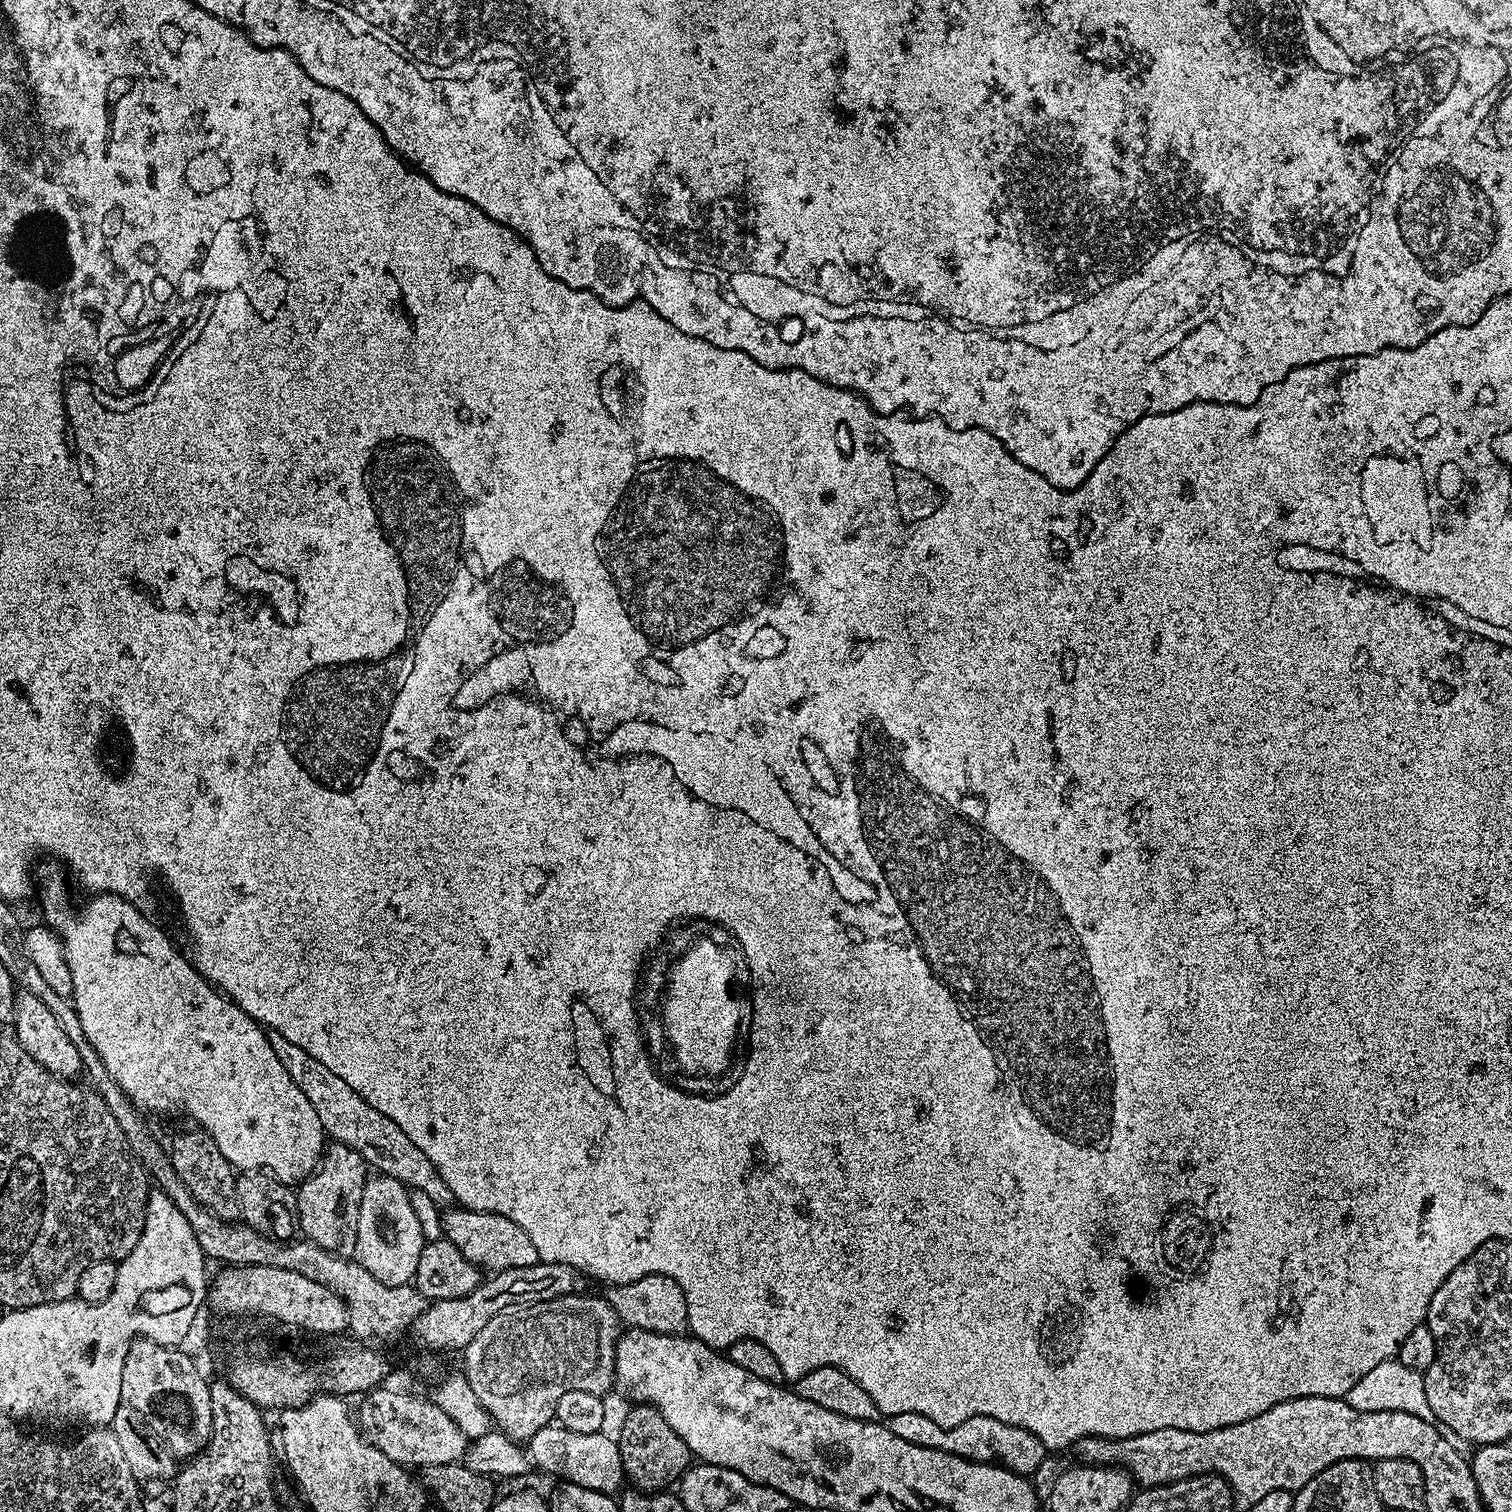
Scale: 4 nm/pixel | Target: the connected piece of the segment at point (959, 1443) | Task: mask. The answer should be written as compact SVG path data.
M894 1414L887 1417L886 1423L890 1434L898 1434L898 1438L903 1438L905 1442L914 1442L914 1446L926 1446L926 1450L942 1450L975 1464L997 1464L1015 1476L1031 1477L1038 1466L1042 1465L1046 1455L1044 1443L1034 1438L1030 1430L998 1422L998 1418L975 1416L966 1418L966 1422L958 1422L958 1426L947 1428L938 1426L938 1422L926 1418L926 1414Z

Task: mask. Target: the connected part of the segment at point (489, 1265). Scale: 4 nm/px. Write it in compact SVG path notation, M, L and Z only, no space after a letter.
M452 1206L443 1213L442 1219L443 1239L449 1240L454 1246L458 1246L458 1250L462 1250L462 1254L466 1259L474 1262L476 1267L485 1273L495 1274L541 1263L538 1249L534 1246L534 1242L530 1242L529 1236L526 1235L526 1230L522 1230L522 1226L518 1226L518 1222L510 1222L510 1218L502 1218L502 1214L470 1212L463 1206Z

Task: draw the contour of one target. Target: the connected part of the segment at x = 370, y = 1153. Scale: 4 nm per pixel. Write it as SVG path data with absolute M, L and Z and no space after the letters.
M268 1032L270 1046L274 1046L274 1054L278 1054L278 1062L282 1062L282 1067L286 1069L286 1074L290 1074L290 1079L294 1081L294 1086L306 1094L306 1099L310 1101L310 1106L314 1106L314 1111L318 1113L318 1122L322 1122L325 1133L335 1143L350 1146L350 1150L358 1150L362 1158L368 1164L369 1169L375 1170L379 1175L389 1176L398 1182L402 1182L405 1188L422 1190L426 1194L426 1201L430 1204L448 1206L453 1203L452 1191L446 1182L442 1182L442 1174L434 1170L434 1162L410 1142L396 1123L390 1122L366 1098L358 1098L354 1090L338 1074L333 1074L318 1058L310 1058L302 1046L294 1046L294 1042L286 1042L282 1034Z

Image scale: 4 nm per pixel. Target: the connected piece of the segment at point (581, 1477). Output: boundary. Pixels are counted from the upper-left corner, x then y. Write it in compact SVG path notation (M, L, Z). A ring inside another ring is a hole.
M551 1424L538 1430L528 1441L528 1453L533 1465L560 1476L559 1479L584 1489L592 1489L613 1495L624 1482L624 1467L621 1464L619 1443L607 1433L576 1434L574 1431Z

